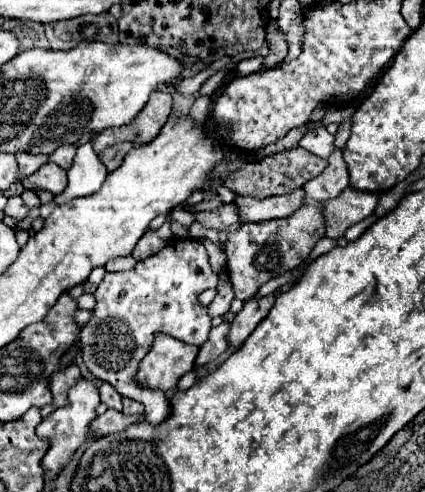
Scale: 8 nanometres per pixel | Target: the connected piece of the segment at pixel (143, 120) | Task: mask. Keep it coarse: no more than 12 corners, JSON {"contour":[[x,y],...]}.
{"contour":[[154,91],[128,125],[104,129],[90,143],[98,153],[120,141],[148,143],[170,113],[172,95]]}

